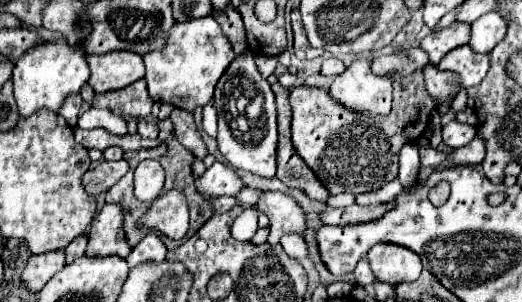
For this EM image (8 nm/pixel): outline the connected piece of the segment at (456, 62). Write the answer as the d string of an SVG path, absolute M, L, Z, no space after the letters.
M466 43L448 51L438 67L456 71L460 75L460 85L468 89L468 87L478 85L486 77L488 67L490 67L490 53L476 53Z

